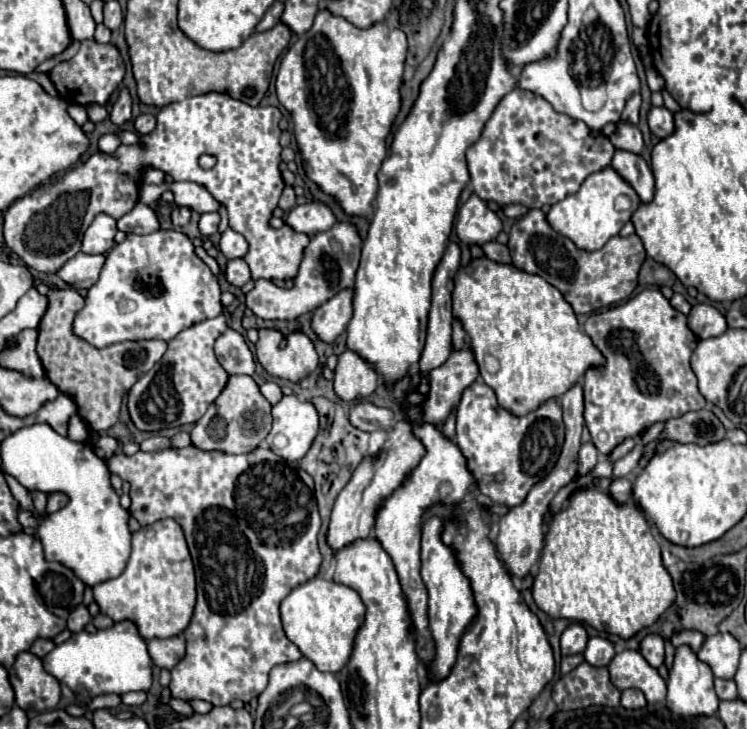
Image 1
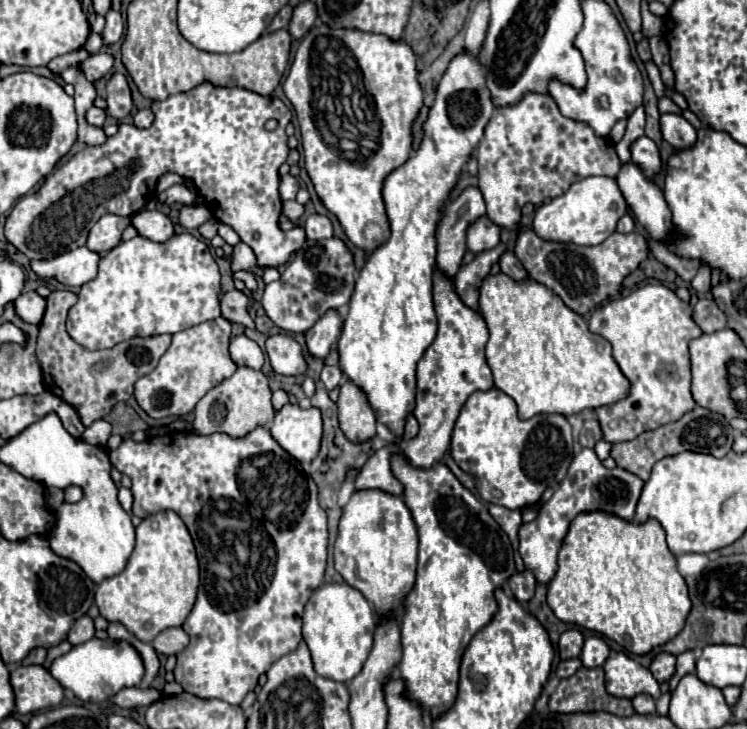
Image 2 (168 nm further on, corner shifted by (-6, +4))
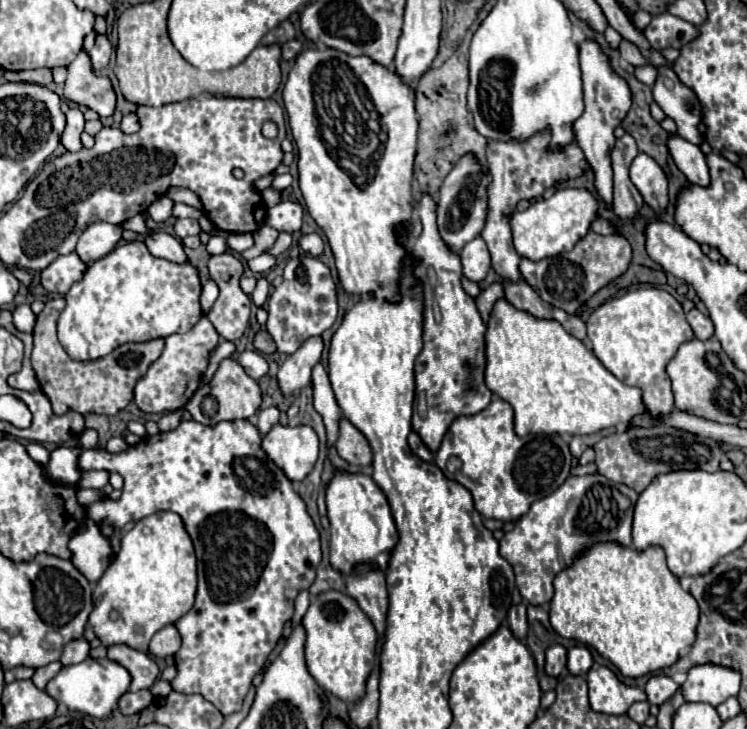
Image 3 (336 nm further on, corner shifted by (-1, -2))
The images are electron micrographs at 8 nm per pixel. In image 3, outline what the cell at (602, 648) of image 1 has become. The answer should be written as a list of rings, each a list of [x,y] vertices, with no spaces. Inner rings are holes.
[[[575,646],[567,652],[567,670],[569,674],[585,674],[593,664],[591,652],[585,646]]]

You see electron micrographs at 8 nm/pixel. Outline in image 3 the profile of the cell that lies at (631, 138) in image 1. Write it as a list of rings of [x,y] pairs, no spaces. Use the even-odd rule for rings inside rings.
[[[639,154],[629,168],[629,178],[639,188],[639,192],[643,194],[645,202],[653,208],[653,212],[657,216],[663,216],[669,204],[669,194],[667,176],[661,170],[661,166],[655,164],[655,160],[651,160],[647,154]]]

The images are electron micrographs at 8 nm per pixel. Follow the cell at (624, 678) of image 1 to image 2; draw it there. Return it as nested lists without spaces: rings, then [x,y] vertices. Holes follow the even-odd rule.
[[[624,652],[612,654],[606,660],[604,670],[606,670],[606,690],[608,690],[608,694],[632,698],[640,692],[646,692],[654,700],[658,700],[658,696],[660,696],[658,680],[652,676],[652,672],[646,666],[638,664],[636,660],[632,660]]]

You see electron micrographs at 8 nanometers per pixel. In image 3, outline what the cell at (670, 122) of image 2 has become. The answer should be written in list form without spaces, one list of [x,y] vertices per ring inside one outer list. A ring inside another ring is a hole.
[[[681,136],[669,138],[669,152],[677,164],[677,168],[687,176],[687,180],[695,186],[707,186],[711,182],[709,166],[705,162],[705,154],[699,146],[683,140]]]

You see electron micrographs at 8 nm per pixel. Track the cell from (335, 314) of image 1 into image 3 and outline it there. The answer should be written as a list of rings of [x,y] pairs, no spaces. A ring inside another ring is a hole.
[[[313,336],[283,362],[277,372],[277,384],[283,396],[293,396],[311,382],[311,370],[319,362],[321,352],[323,340],[319,336]]]

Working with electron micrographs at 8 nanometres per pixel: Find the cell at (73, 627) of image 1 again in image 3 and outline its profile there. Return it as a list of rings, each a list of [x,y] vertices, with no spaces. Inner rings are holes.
[[[79,638],[79,640],[71,640],[65,648],[63,648],[63,654],[61,654],[61,664],[67,666],[67,664],[79,664],[83,660],[89,658],[89,644],[85,638]]]

